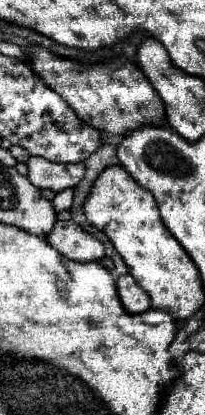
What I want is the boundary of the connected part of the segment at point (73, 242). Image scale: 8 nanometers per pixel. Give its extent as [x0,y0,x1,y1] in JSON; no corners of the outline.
[44,221,104,261]

